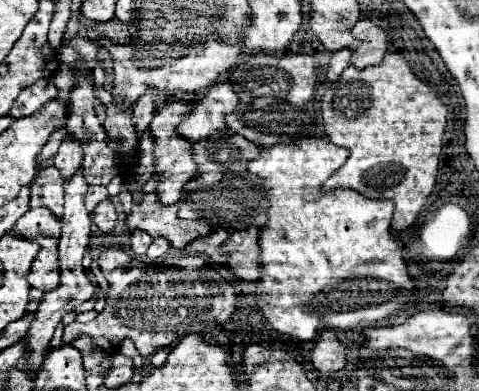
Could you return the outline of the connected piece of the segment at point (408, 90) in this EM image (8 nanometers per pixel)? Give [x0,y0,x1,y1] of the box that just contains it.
[320,52,448,230]

